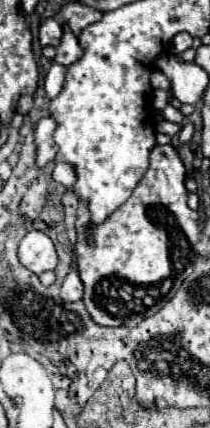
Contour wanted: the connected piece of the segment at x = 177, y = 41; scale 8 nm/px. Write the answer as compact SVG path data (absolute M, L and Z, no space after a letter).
M178 33L174 39L172 39L172 51L174 53L184 53L186 49L192 47L192 37L188 33Z

